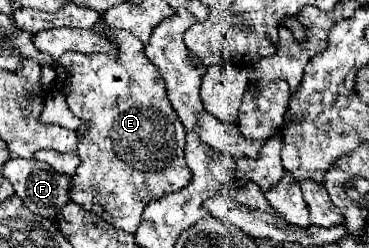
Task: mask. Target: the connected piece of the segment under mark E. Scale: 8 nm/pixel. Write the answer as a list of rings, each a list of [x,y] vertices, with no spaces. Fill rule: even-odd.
[[[97,22],[95,24],[95,30],[109,36],[109,38],[117,38],[119,40],[119,56],[109,56],[109,54],[79,54],[79,52],[65,52],[57,64],[55,64],[55,82],[53,82],[53,90],[63,94],[65,100],[67,100],[67,106],[69,110],[73,112],[73,116],[77,116],[85,126],[77,132],[79,136],[79,144],[77,144],[77,152],[81,156],[81,166],[77,168],[73,180],[75,180],[75,186],[71,190],[71,200],[81,204],[81,208],[97,214],[99,218],[103,218],[105,222],[113,224],[115,228],[121,228],[125,232],[135,232],[137,226],[141,224],[141,214],[145,210],[145,206],[151,202],[151,200],[161,200],[163,196],[167,196],[167,192],[179,192],[181,188],[185,188],[191,180],[191,170],[187,168],[185,164],[185,158],[183,158],[183,148],[185,148],[185,128],[177,116],[177,112],[173,110],[173,106],[169,104],[169,98],[167,98],[167,90],[165,90],[165,82],[161,78],[161,74],[157,72],[157,68],[153,64],[149,64],[149,58],[145,56],[143,52],[143,44],[137,36],[125,32],[125,30],[111,30],[107,28],[103,22]]]

